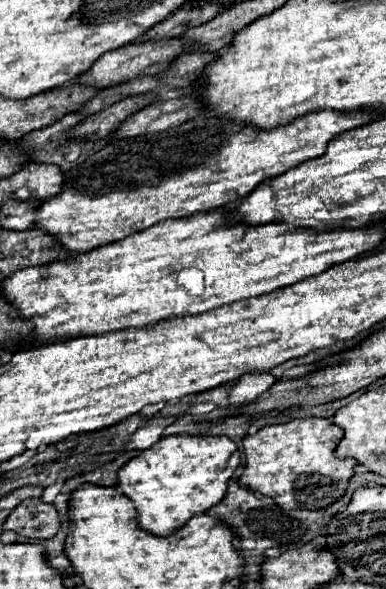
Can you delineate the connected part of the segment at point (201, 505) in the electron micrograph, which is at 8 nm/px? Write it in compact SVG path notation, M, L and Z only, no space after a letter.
M169 435L119 471L117 491L135 503L139 525L145 531L167 537L175 529L181 529L193 515L205 513L225 497L229 479L239 463L239 449L229 437Z

